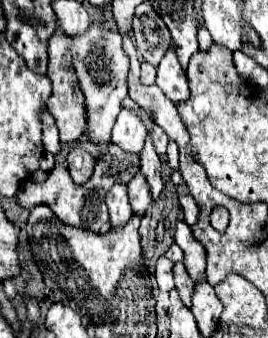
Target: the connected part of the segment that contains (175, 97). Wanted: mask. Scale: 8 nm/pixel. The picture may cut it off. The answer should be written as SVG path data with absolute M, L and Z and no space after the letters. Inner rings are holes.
M174 49L166 51L166 55L162 57L160 65L158 65L158 75L156 75L156 85L164 91L164 95L174 101L180 103L186 97L190 97L190 85L188 85L188 77L182 71L182 65L178 63L178 57L174 55Z

